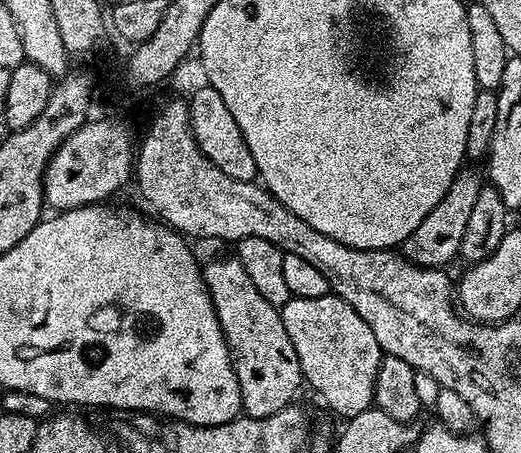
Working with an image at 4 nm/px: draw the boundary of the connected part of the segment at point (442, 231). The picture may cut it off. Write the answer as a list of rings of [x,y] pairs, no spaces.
[[[464,166],[459,169],[449,190],[445,190],[445,198],[441,198],[441,202],[437,202],[437,206],[433,206],[433,210],[429,210],[429,214],[425,214],[421,226],[417,226],[417,230],[413,230],[413,234],[409,234],[409,238],[405,238],[405,242],[401,246],[402,255],[406,256],[408,260],[412,260],[417,266],[442,269],[447,266],[443,264],[447,264],[451,259],[459,256],[465,225],[469,223],[473,206],[477,202],[477,194],[481,194],[481,190],[485,186],[484,177],[482,175],[479,177],[470,167]]]

